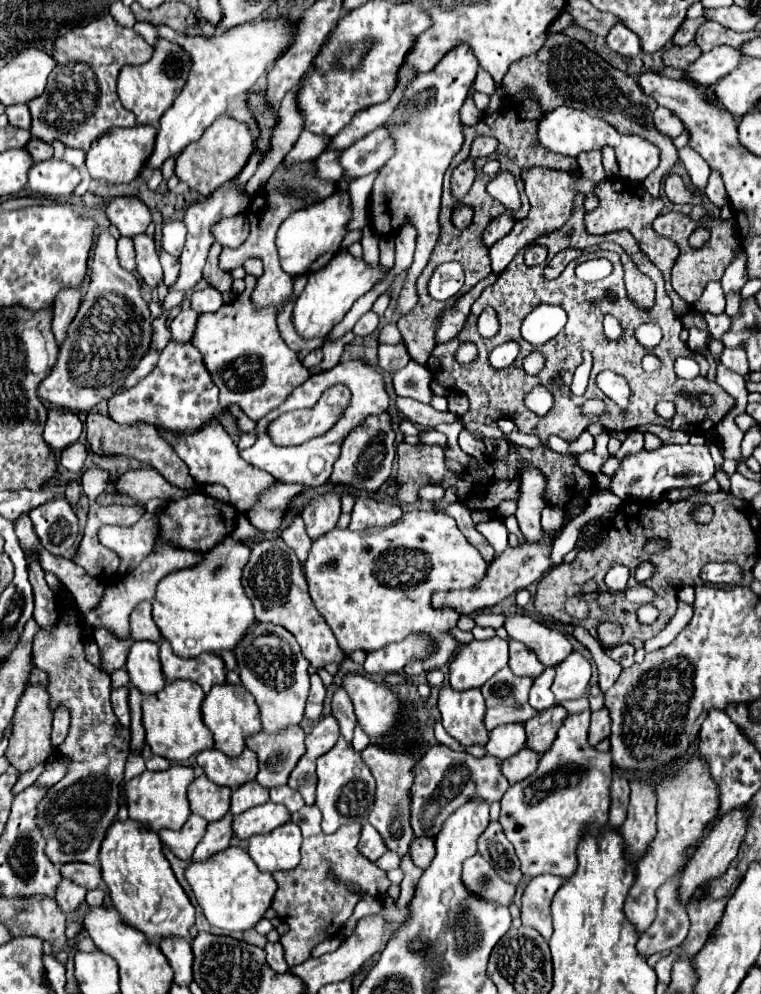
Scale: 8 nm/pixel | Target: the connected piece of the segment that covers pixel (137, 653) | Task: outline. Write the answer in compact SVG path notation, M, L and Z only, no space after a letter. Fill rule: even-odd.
M149 640L133 642L127 664L131 684L143 694L155 694L165 686L165 676L159 664L159 646Z

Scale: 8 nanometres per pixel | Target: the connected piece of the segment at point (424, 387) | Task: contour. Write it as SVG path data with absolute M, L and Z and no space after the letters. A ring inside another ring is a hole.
M411 360L405 368L395 372L393 376L397 396L407 396L425 404L431 400L429 384L431 384L431 372L421 364L417 364L415 360Z

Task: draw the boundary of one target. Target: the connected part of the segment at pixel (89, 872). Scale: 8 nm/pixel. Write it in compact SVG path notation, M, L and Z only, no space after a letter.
M71 862L61 866L61 874L67 880L73 880L75 884L83 886L85 890L93 890L101 886L101 872L95 864L83 864L83 862Z

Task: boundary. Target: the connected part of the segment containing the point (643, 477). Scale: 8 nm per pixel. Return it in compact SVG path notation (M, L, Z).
M707 434L707 442L703 446L669 444L669 446L661 446L659 450L653 450L653 452L643 450L635 456L625 456L621 468L611 478L611 492L623 500L627 500L627 498L631 500L631 496L643 498L643 500L657 500L661 494L665 494L673 488L701 486L715 474L715 466L713 466L711 452L709 452L709 440L711 440L711 434Z

